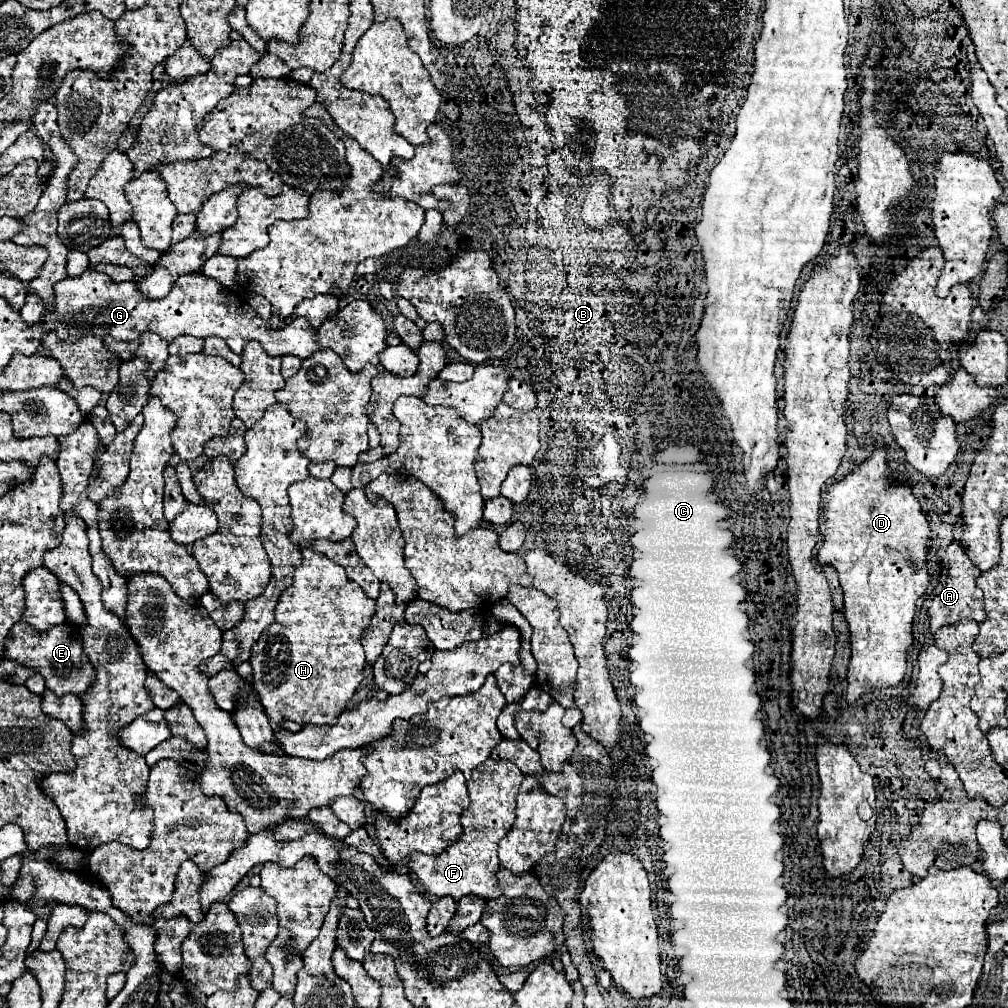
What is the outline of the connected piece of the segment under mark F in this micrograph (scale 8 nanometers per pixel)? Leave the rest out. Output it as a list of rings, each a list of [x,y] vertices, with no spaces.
[[[488,758],[484,764],[474,768],[472,778],[468,780],[468,794],[470,794],[470,808],[462,814],[462,838],[452,844],[440,856],[426,856],[426,854],[410,854],[410,870],[416,874],[418,882],[424,886],[426,892],[442,898],[452,896],[460,900],[462,896],[474,894],[484,900],[498,898],[498,870],[500,860],[496,856],[498,842],[510,832],[516,820],[516,794],[518,786],[524,780],[524,774],[518,766],[508,760],[494,760]]]

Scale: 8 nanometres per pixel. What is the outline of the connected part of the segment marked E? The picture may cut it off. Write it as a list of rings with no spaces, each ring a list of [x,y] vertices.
[[[26,622],[14,624],[10,636],[4,646],[4,658],[14,660],[18,664],[26,664],[26,668],[34,668],[34,672],[42,674],[46,686],[58,696],[64,694],[80,694],[90,688],[94,678],[94,668],[82,650],[82,640],[78,638],[78,630],[72,630],[72,624],[58,624],[50,628],[50,632],[34,632]]]

